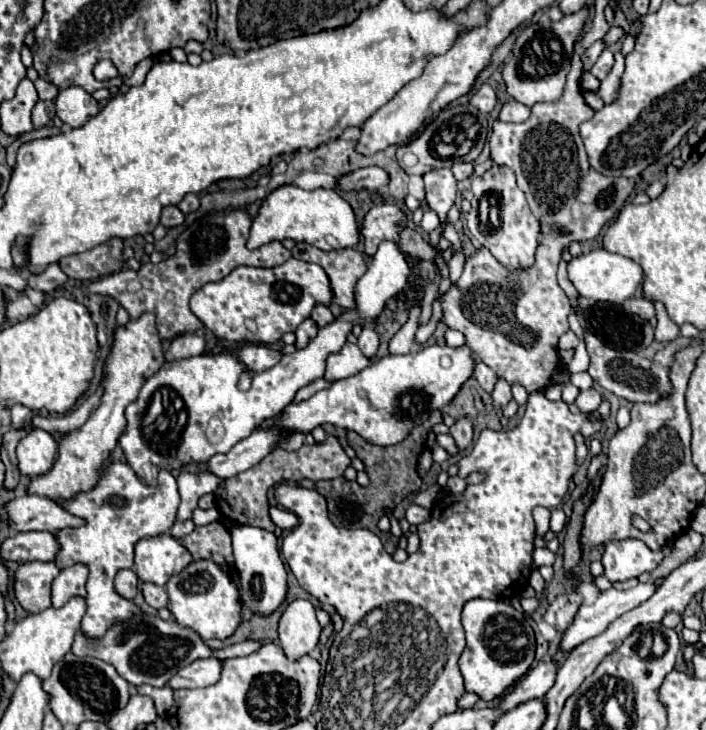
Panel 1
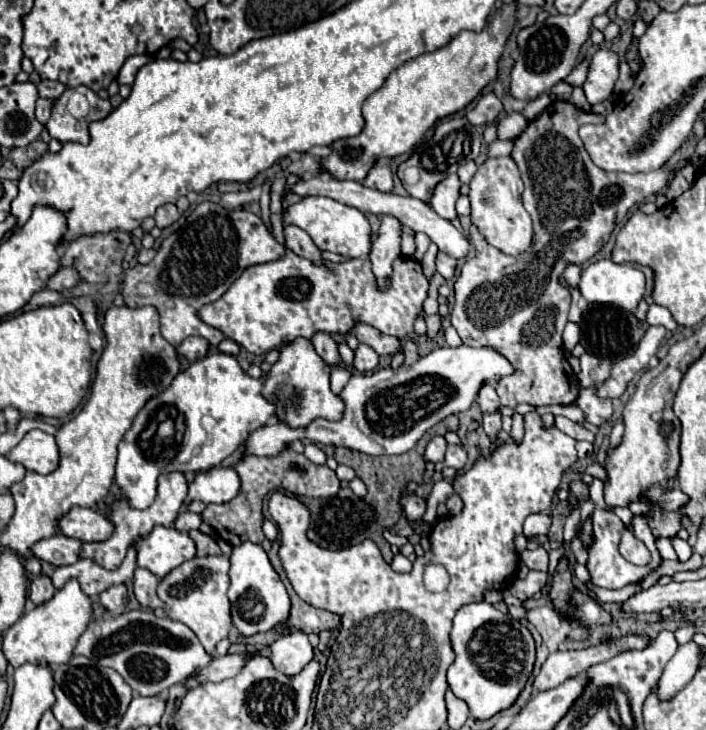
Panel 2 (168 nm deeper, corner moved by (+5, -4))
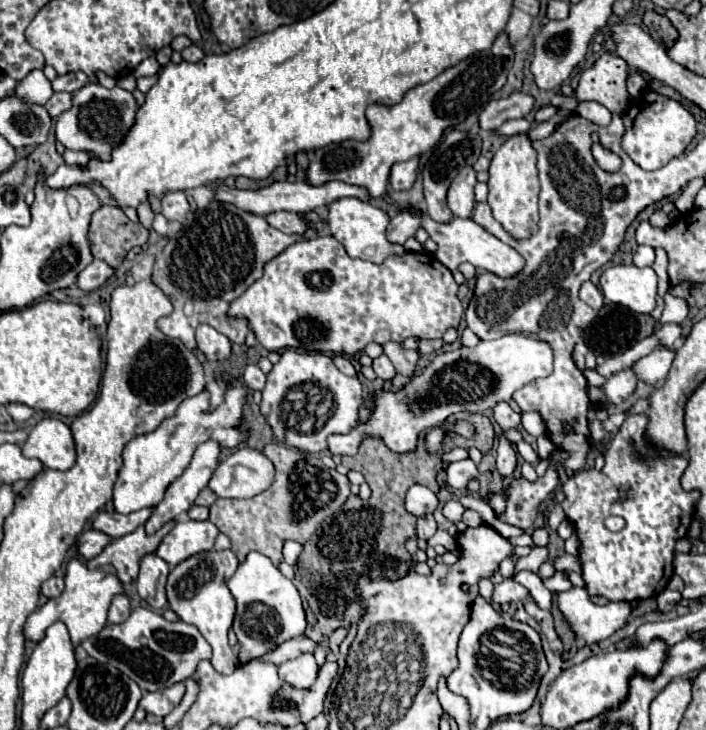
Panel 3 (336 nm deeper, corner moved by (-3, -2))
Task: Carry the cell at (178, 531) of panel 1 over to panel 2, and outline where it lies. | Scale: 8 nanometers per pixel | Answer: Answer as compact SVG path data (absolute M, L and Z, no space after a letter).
M180 512L178 514L178 518L176 518L176 522L174 522L174 526L178 528L178 530L182 530L182 532L188 532L188 530L196 530L198 526L202 524L202 518L200 518L200 514L194 514L194 512Z

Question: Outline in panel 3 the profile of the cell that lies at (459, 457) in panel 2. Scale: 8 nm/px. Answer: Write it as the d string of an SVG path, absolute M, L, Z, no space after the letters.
M466 458L466 460L460 460L460 462L450 462L448 464L448 484L460 492L466 490L466 484L470 478L476 478L478 476L478 470L476 470L476 464Z

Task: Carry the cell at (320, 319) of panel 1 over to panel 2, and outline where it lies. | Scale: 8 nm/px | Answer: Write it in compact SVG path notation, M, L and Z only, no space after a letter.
M318 332L318 334L312 338L312 346L314 346L314 350L318 352L318 356L320 356L328 366L338 366L338 364L340 364L338 346L336 346L336 342L332 340L330 334Z

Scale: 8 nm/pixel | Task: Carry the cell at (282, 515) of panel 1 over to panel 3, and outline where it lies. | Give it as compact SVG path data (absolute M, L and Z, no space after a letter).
M286 540L282 552L284 552L284 560L286 560L290 566L294 566L296 560L298 560L298 556L300 556L300 552L302 552L302 546L300 546L298 542L294 542L294 540Z

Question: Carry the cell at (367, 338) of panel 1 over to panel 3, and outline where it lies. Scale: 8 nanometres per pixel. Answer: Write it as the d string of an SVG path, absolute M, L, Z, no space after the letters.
M384 354L372 360L372 368L374 368L374 372L376 372L382 380L392 380L392 378L394 378L394 374L396 374L396 370L394 370L392 362L390 362L390 360L388 360L388 356L384 356Z

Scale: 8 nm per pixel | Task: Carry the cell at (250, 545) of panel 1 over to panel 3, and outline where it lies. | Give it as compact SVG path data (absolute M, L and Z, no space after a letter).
M250 552L246 560L238 566L234 576L228 580L228 588L236 600L236 618L234 618L234 632L240 642L240 662L244 658L252 660L284 640L300 636L306 628L306 616L302 608L300 594L292 580L288 580L268 556L260 552Z

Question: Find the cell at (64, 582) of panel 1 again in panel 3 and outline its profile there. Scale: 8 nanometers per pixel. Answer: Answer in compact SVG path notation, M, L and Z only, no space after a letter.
M168 522L160 530L156 530L152 536L148 536L144 532L144 528L138 526L134 532L112 540L96 558L88 560L86 564L88 564L90 570L94 570L98 566L104 566L104 564L110 564L110 566L114 566L118 580L122 584L130 584L138 576L140 560L146 554L156 550L156 546L172 530L172 526L174 526L174 522Z

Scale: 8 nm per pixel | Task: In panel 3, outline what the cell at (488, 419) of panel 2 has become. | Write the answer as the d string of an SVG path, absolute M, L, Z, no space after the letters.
M506 432L500 434L498 438L498 458L496 458L496 466L500 470L502 476L510 478L514 468L516 468L516 452L514 452L514 446L508 442L506 438Z

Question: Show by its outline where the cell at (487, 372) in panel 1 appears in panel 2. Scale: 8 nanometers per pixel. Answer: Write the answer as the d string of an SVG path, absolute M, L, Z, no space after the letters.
M484 384L480 394L478 394L478 404L482 408L484 414L492 414L500 408L500 402L498 402L498 394L494 390L494 384Z

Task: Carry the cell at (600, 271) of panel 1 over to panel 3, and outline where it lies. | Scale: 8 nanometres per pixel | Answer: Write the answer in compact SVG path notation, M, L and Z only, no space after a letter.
M610 266L600 276L600 290L606 300L640 314L650 314L656 306L656 274L652 268Z

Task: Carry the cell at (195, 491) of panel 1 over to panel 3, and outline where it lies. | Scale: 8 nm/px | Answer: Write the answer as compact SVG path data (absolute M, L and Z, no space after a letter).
M240 448L224 458L208 488L218 498L252 498L272 484L272 462L254 448Z

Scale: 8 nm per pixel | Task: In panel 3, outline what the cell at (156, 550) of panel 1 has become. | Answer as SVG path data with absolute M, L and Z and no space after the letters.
M178 520L176 526L160 542L156 554L164 562L168 562L170 568L174 568L198 552L212 550L216 536L218 528L208 520L206 522Z

